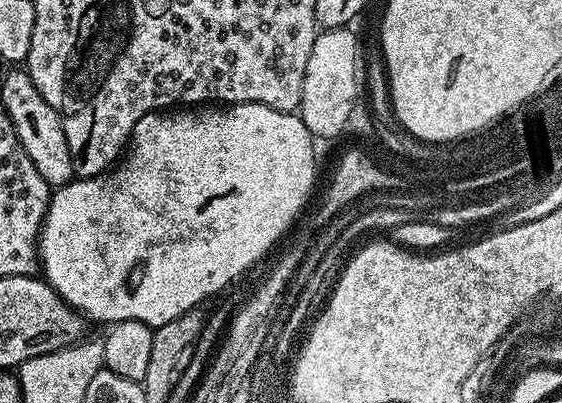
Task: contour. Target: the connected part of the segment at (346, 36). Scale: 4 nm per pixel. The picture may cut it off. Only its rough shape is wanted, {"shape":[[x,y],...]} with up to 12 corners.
{"shape":[[346,26],[318,31],[299,115],[341,136],[363,96],[363,52]]}

